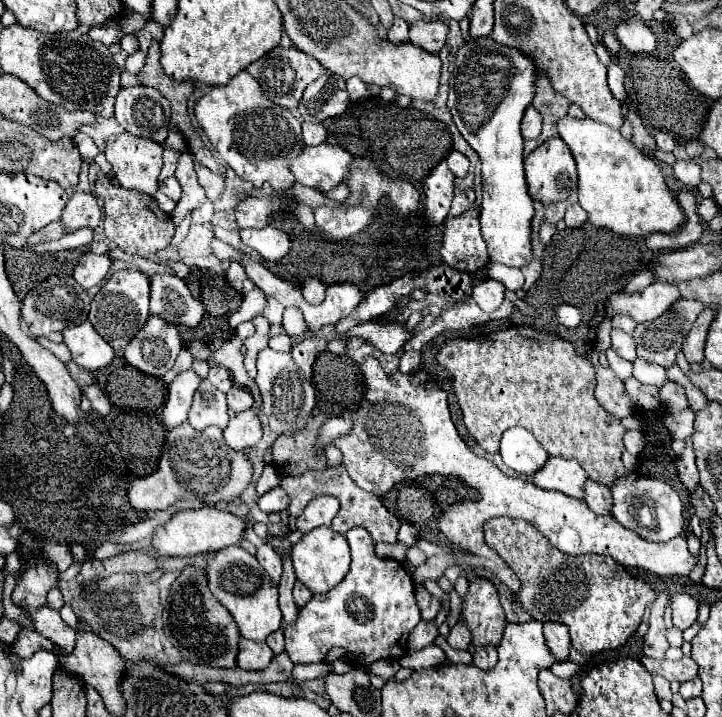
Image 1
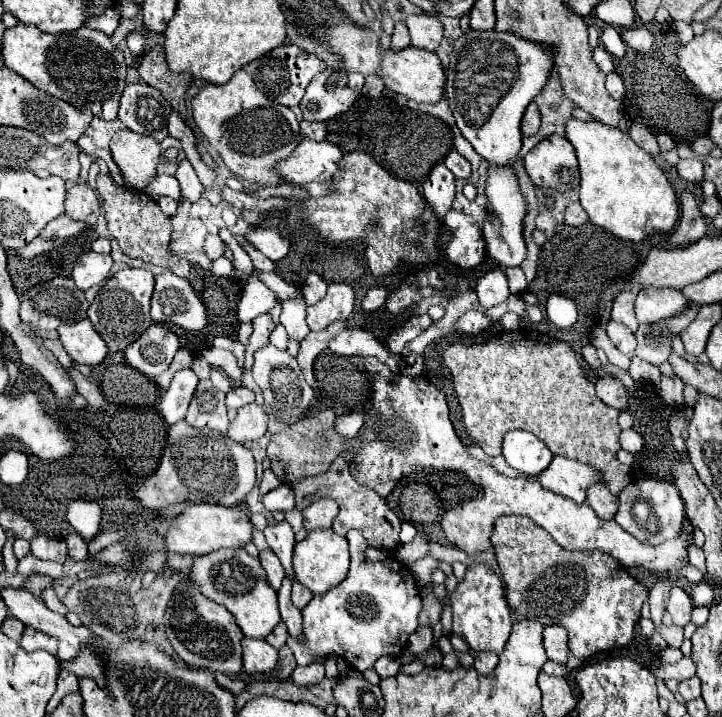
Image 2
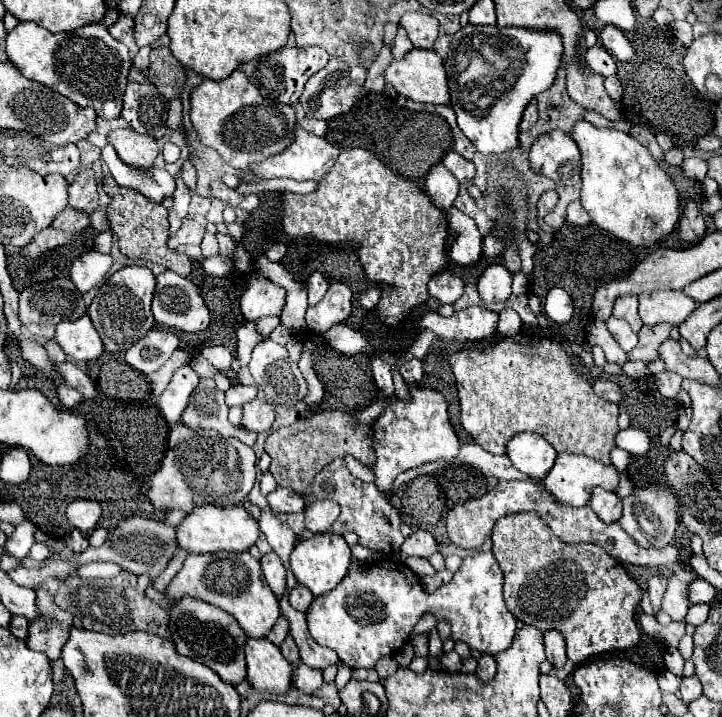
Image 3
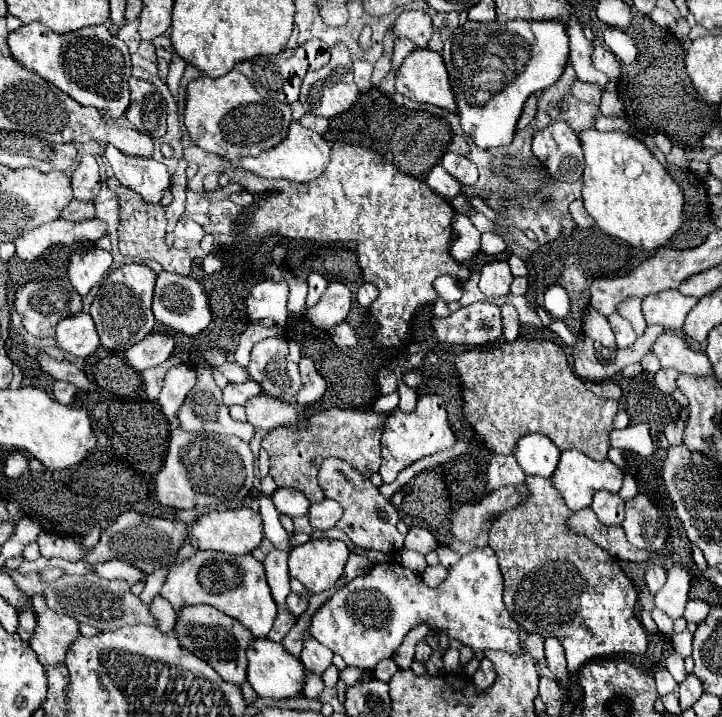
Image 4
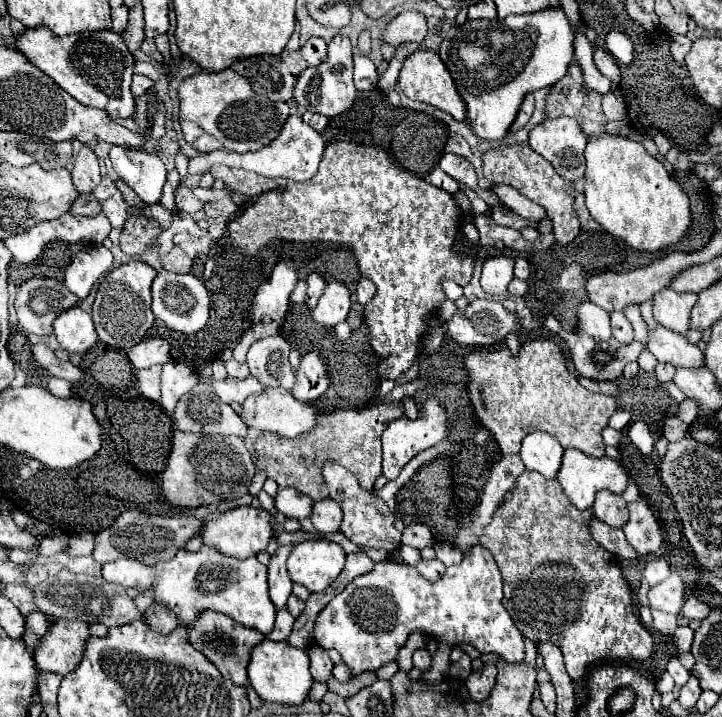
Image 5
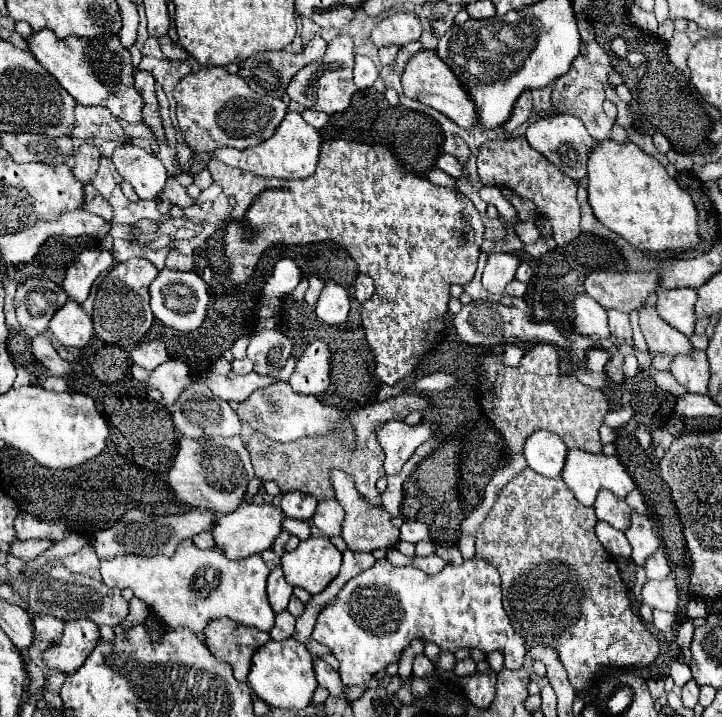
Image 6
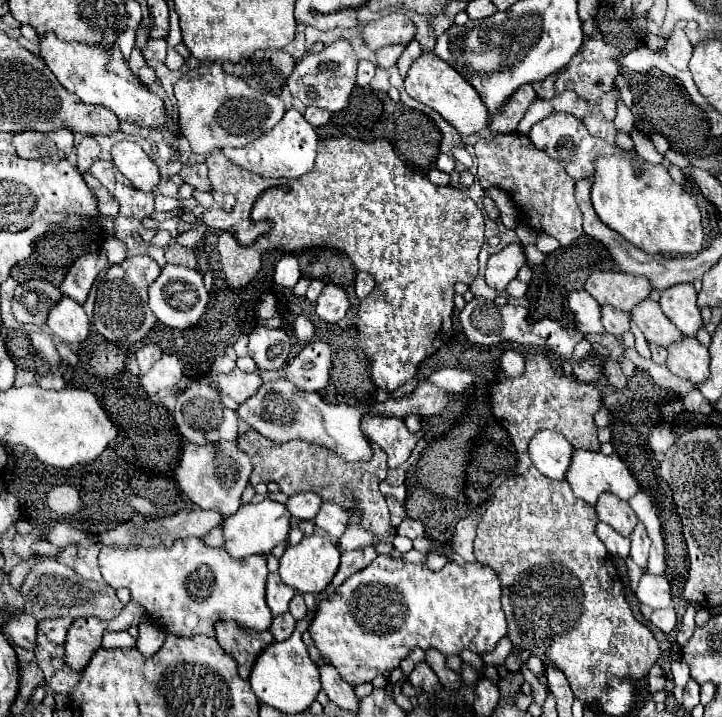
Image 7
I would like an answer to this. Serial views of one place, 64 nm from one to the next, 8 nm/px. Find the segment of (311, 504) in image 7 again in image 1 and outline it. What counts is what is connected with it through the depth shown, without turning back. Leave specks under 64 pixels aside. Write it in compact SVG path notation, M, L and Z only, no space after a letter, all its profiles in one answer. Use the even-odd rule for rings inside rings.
M280 486L272 488L270 492L266 492L266 494L262 494L258 498L258 508L262 512L266 512L266 514L270 514L270 512L282 512L282 510L288 508L288 504L290 504L288 496L286 496L286 492Z

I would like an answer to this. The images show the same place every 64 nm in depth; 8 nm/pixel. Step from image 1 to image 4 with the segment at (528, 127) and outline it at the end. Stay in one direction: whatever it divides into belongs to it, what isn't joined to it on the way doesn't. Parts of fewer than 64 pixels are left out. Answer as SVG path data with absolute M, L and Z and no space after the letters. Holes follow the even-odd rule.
M532 96L532 98L524 104L524 112L522 112L520 120L518 120L518 130L526 128L526 126L534 120L534 116L536 116L536 96Z

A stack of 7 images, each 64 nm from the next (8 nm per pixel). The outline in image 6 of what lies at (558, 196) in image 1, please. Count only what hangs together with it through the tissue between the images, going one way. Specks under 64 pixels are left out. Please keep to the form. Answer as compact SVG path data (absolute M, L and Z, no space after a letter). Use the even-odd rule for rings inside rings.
M546 116L526 130L526 140L534 150L546 156L560 172L574 180L582 180L586 176L588 150L596 146L596 140L588 134L582 120L578 120L576 116Z

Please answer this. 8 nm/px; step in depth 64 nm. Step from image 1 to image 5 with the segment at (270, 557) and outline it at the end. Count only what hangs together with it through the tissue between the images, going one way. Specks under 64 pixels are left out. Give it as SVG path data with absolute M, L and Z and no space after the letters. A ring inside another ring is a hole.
M280 546L270 562L268 562L268 586L270 586L270 600L274 602L276 610L282 610L286 606L288 596L292 594L292 580L286 570L286 560L292 552L292 546Z

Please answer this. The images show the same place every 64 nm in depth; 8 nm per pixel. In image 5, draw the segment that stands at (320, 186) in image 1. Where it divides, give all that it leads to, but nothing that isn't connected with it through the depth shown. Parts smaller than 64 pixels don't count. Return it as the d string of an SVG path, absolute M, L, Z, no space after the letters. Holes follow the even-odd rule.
M290 116L290 120L286 120L286 126L282 128L278 140L274 140L274 144L268 144L266 148L258 150L258 152L246 152L246 154L236 154L236 152L210 152L210 154L202 154L198 158L192 158L188 165L188 174L198 174L198 172L206 172L208 166L212 164L226 164L226 166L234 166L234 168L244 168L244 170L252 170L256 174L262 174L266 178L288 178L288 180L296 180L296 182L304 182L310 180L316 172L318 172L318 164L324 156L326 150L326 142L324 138L310 128L308 124L304 124L298 116Z

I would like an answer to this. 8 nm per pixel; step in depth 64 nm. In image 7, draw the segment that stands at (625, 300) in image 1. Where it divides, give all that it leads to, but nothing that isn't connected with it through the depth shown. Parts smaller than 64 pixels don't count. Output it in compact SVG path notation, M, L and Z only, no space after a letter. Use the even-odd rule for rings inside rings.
M680 284L660 292L660 308L684 336L694 336L702 328L702 316L696 306L696 290L692 284Z

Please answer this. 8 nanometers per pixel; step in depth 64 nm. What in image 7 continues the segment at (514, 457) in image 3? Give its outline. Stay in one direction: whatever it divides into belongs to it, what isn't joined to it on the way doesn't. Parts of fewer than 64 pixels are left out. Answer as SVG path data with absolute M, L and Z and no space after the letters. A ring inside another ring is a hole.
M552 430L536 432L528 444L528 456L534 468L552 480L564 480L572 450L568 440Z

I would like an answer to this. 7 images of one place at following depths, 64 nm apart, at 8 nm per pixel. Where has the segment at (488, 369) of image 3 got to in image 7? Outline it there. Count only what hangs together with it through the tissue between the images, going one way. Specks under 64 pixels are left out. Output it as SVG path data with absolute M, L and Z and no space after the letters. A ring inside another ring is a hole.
M548 352L532 354L532 358L526 360L524 374L516 378L498 376L496 382L490 384L490 404L492 414L508 430L516 452L526 452L530 438L538 430L556 430L566 436L574 448L600 450L594 424L596 412L604 406L600 392L592 384L578 382L574 376L556 376Z

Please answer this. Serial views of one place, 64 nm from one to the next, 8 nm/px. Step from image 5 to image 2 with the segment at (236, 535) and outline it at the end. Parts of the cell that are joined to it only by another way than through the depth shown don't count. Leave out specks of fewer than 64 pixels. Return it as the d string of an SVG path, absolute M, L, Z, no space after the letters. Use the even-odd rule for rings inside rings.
M190 504L182 514L178 514L164 536L164 544L168 552L202 556L220 548L242 548L252 538L250 518L238 508L212 506L212 504Z

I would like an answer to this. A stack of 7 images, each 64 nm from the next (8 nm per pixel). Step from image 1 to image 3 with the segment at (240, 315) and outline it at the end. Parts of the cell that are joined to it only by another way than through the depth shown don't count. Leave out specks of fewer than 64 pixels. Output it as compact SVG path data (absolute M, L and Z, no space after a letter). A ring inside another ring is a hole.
M254 276L248 282L248 288L240 300L242 316L248 322L258 320L260 316L280 316L284 298L286 298L284 288L280 288L278 284L266 280L262 276Z

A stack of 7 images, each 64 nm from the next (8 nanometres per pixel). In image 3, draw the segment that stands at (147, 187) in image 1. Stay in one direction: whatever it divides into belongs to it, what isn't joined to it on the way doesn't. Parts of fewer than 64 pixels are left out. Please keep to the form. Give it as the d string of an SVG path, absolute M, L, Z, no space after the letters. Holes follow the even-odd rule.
M132 128L114 130L108 136L108 142L114 146L118 158L126 166L130 166L134 170L142 170L142 172L148 172L154 166L154 160L160 152L154 138L138 134Z

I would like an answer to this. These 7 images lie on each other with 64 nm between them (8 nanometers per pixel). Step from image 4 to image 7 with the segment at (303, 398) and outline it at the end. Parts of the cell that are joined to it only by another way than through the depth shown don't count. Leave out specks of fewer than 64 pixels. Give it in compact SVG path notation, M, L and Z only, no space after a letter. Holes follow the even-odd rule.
M310 342L290 362L286 378L304 392L320 392L328 386L332 350L326 342Z

